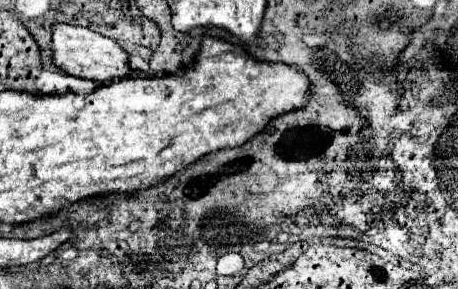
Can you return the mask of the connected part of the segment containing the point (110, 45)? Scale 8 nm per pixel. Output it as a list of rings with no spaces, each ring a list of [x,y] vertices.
[[[57,23],[53,27],[53,63],[63,69],[67,75],[105,81],[105,79],[121,79],[131,73],[129,69],[129,53],[113,39],[91,31],[89,27],[75,27],[67,23]]]

